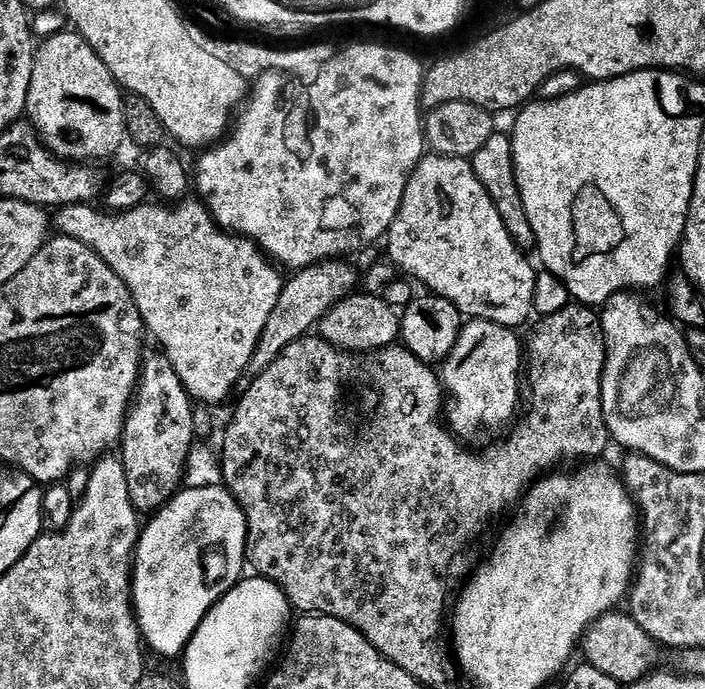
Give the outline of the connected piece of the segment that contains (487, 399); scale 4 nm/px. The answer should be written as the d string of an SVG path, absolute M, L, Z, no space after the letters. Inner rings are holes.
M472 318L461 327L454 350L442 364L442 388L452 395L452 420L462 431L500 428L515 418L521 365L526 360L525 349L520 349L516 335L513 329L489 320Z

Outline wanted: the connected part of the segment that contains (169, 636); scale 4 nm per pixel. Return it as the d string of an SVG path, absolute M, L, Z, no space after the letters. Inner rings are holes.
M236 502L224 506L198 504L196 520L184 526L184 516L178 514L178 518L174 516L172 521L172 517L169 517L169 509L165 505L148 521L150 522L142 536L142 542L146 546L140 547L136 552L137 555L132 559L133 565L143 569L145 575L144 582L140 586L142 602L138 602L139 613L136 616L138 630L144 634L143 639L148 648L150 646L156 653L166 658L179 657L192 639L197 626L204 620L205 614L242 578L242 564L246 562L247 553L247 516ZM200 544L202 547L226 546L228 552L218 552L218 550L210 552L208 568L200 568Z

